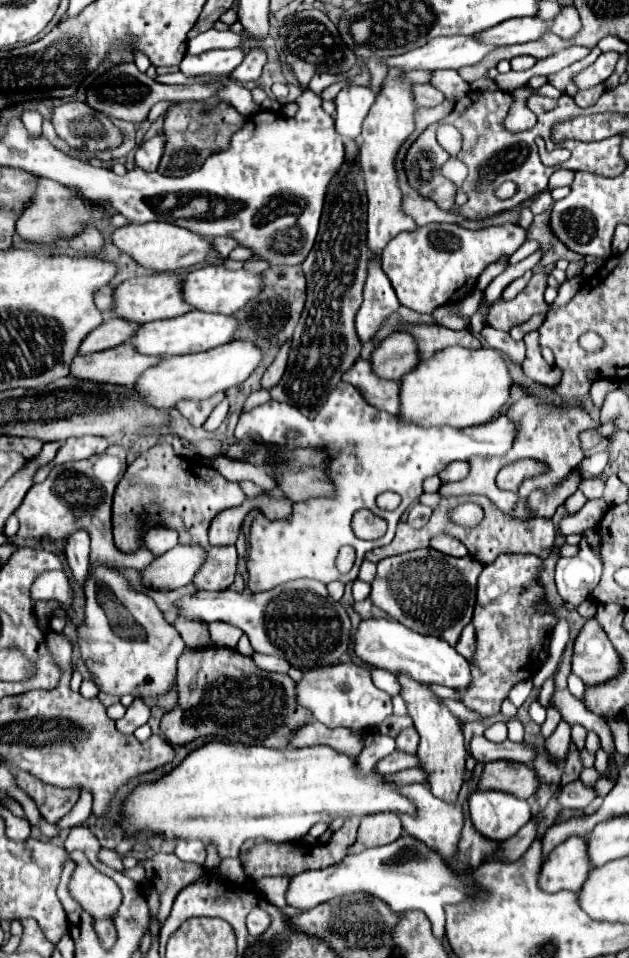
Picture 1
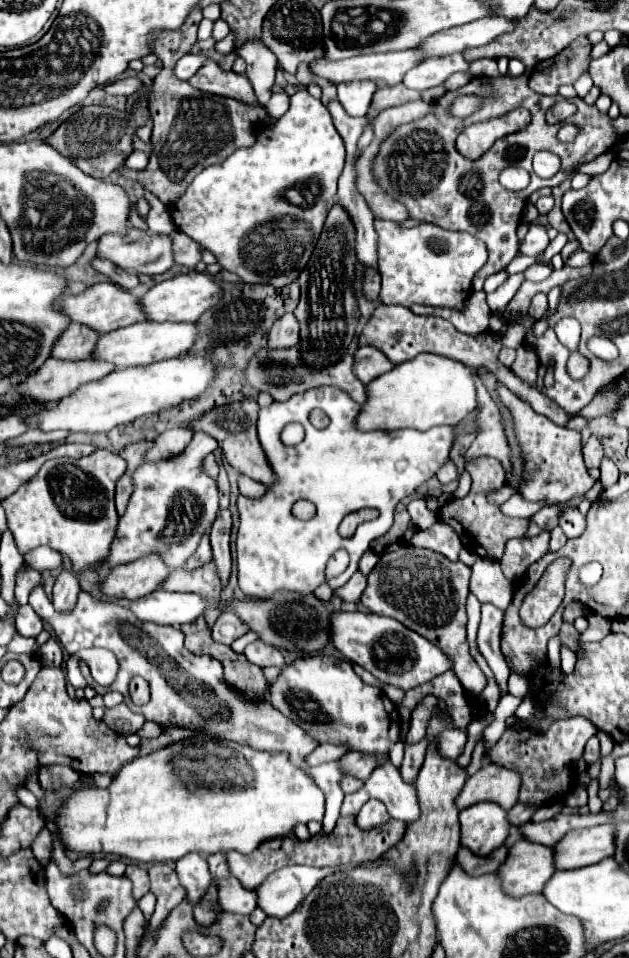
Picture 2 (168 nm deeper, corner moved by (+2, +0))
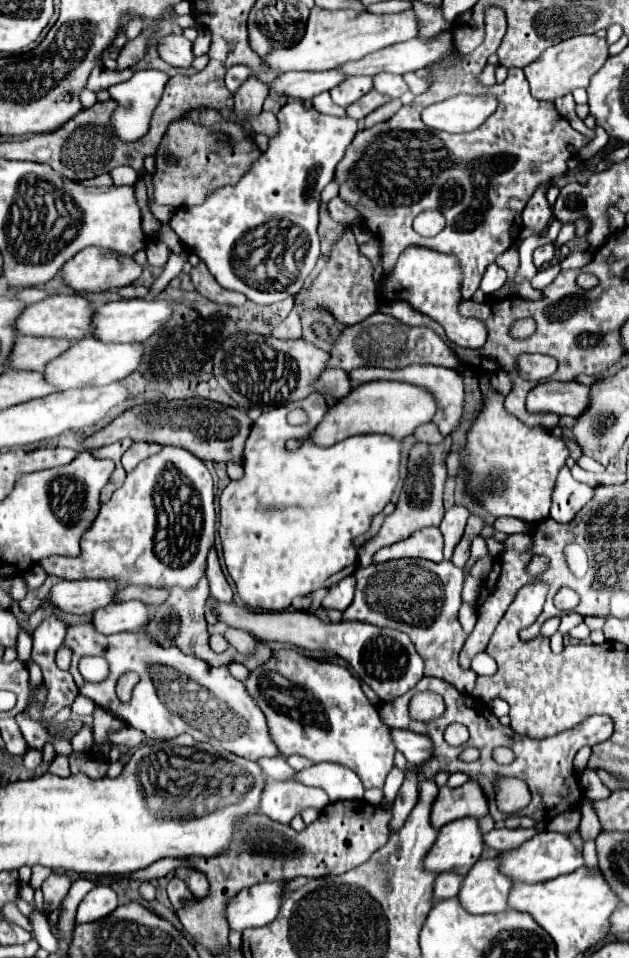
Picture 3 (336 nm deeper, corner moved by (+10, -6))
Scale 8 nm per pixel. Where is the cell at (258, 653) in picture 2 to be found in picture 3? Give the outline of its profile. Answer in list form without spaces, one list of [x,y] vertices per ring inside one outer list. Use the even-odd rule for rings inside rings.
[[[226,630],[224,638],[230,646],[234,646],[236,650],[240,650],[242,654],[252,654],[254,652],[254,638],[242,630]]]

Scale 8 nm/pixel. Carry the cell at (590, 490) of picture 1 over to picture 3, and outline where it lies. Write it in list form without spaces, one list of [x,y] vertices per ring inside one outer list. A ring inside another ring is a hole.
[[[482,376],[480,390],[488,394],[488,402],[466,432],[466,446],[450,452],[448,476],[456,478],[460,468],[466,470],[466,496],[494,518],[512,516],[522,522],[540,522],[550,514],[556,474],[566,464],[568,448],[548,430],[530,428],[512,418],[504,410],[504,398],[494,394],[488,376]]]

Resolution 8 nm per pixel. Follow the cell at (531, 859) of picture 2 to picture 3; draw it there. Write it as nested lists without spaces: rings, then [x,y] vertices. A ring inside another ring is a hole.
[[[478,860],[468,876],[464,878],[458,900],[462,908],[470,914],[490,914],[506,910],[508,890],[512,888],[512,880],[498,872],[498,860]]]

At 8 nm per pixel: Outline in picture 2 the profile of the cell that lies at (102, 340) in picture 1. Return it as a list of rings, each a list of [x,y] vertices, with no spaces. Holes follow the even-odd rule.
[[[72,322],[66,328],[64,336],[60,336],[60,340],[56,342],[56,348],[52,350],[52,356],[60,358],[60,360],[92,358],[98,338],[100,338],[100,334],[96,330],[86,328],[84,324]]]

